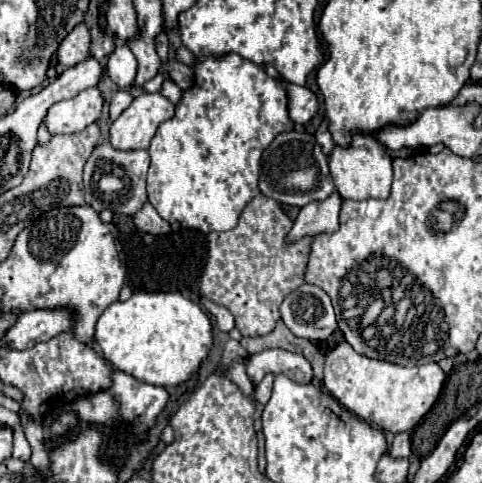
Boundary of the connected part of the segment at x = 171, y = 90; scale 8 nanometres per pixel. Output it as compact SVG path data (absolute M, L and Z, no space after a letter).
M166 78L164 80L164 84L162 84L162 90L160 90L160 94L162 96L166 96L170 102L178 102L180 100L180 96L182 96L182 90L176 86L176 82L172 82L170 78Z

